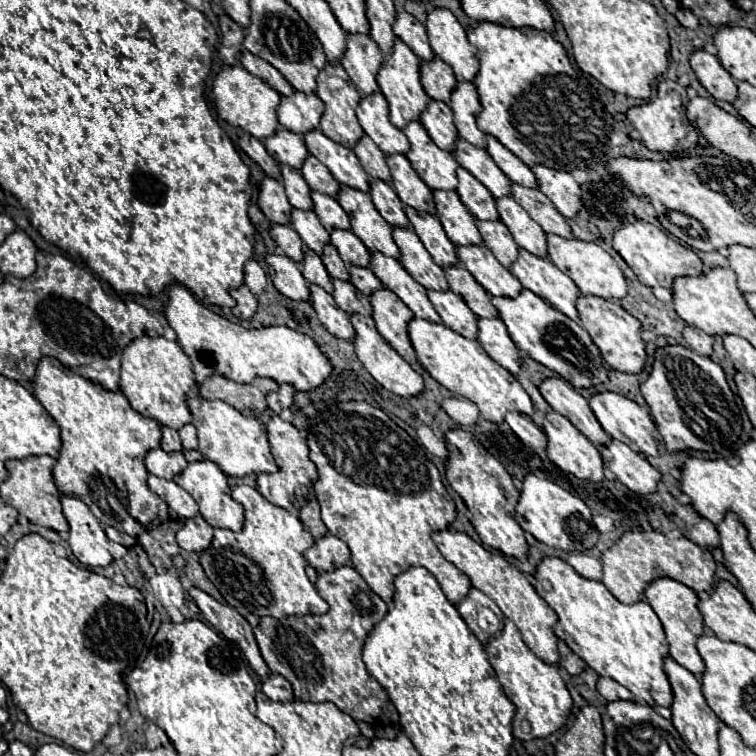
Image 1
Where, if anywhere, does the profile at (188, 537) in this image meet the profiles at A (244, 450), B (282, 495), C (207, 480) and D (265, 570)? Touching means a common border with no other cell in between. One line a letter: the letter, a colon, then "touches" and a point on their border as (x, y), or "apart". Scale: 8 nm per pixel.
A: apart
B: apart
C: touches (206, 521)
D: touches (209, 544)

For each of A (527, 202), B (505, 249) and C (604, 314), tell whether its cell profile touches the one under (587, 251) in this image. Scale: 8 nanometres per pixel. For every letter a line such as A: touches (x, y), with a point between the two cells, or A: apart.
A: touches (559, 235)
B: apart
C: touches (599, 296)

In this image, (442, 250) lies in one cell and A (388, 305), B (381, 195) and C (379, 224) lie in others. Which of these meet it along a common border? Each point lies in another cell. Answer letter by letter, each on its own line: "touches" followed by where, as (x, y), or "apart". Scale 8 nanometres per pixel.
A: apart
B: touches (406, 215)
C: apart

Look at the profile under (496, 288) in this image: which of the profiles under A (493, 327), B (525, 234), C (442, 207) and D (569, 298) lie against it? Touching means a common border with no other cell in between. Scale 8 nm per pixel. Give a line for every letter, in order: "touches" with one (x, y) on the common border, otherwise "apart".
A: apart
B: apart
C: touches (469, 244)
D: touches (516, 277)

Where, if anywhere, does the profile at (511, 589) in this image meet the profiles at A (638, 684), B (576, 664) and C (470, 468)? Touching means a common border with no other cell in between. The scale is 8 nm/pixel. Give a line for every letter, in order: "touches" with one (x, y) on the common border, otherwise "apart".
A: touches (553, 611)
B: touches (558, 651)
C: touches (501, 553)

